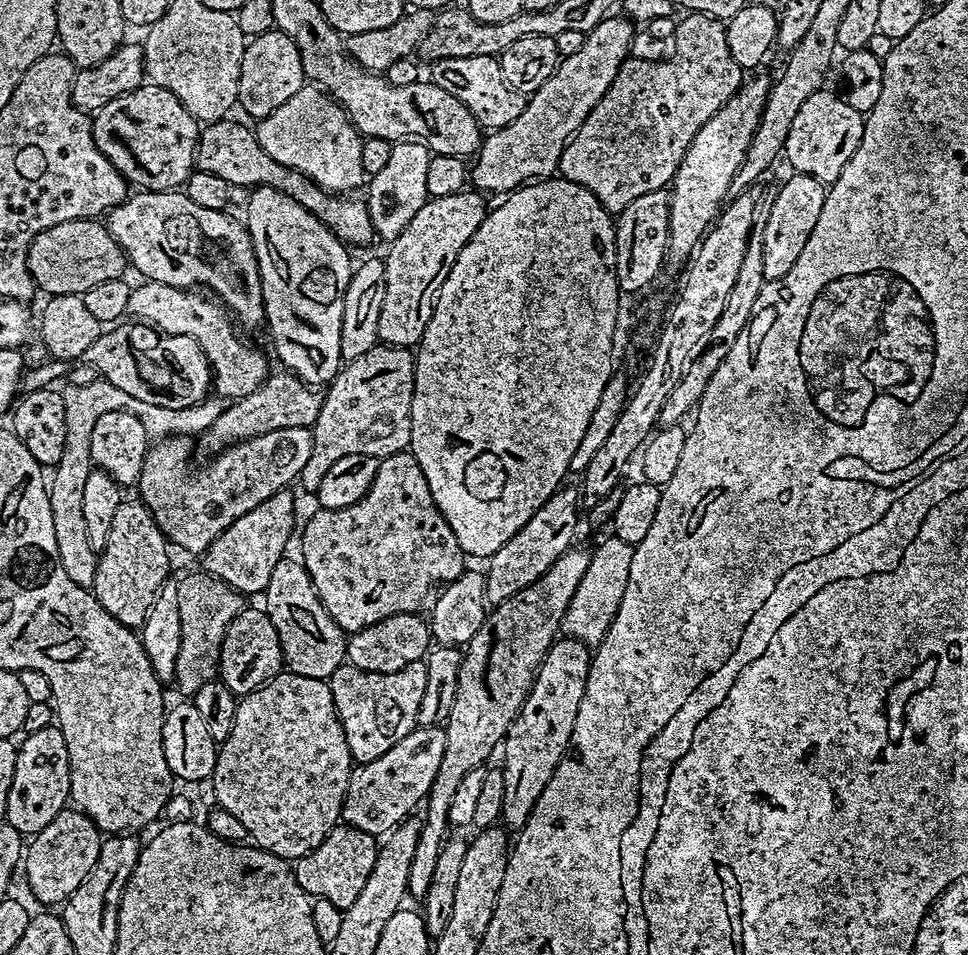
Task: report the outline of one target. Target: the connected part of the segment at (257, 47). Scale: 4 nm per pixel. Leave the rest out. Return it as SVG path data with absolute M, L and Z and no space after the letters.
M267 32L253 36L244 45L240 63L240 81L238 82L238 104L254 118L263 118L274 114L278 106L291 98L302 87L302 58L298 46L286 33Z

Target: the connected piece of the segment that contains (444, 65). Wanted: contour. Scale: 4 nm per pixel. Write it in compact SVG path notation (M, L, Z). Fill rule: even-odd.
M494 56L478 58L442 58L431 61L431 83L437 84L446 94L454 94L470 114L480 123L481 129L495 130L510 126L518 114L522 114L526 103L525 93L514 90L510 82L500 74L500 61Z

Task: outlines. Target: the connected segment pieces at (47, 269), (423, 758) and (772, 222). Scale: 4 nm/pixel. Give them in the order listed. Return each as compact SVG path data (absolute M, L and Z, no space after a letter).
M95 219L62 222L34 238L28 251L28 265L41 293L53 296L75 296L98 286L98 282L119 280L125 275L126 257L120 243Z
M418 726L413 732L406 734L402 742L390 746L390 750L382 754L382 758L356 764L344 795L343 823L375 837L381 835L380 831L382 834L392 832L421 807L430 786L434 786L442 754L446 754L446 734L443 727Z
M792 174L789 177L777 190L768 208L768 217L762 220L762 270L765 281L782 280L786 274L790 274L790 266L798 262L798 254L802 254L806 242L810 242L810 234L814 234L814 226L818 226L818 214L822 214L825 185L809 176Z

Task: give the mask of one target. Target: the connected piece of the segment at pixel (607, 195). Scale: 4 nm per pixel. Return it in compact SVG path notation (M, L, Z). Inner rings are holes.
M703 14L685 17L676 25L675 55L663 60L625 60L614 82L610 82L608 93L594 110L590 110L560 155L559 175L590 190L609 214L626 210L626 206L630 206L634 198L642 198L642 194L667 189L690 142L694 142L694 134L698 134L698 130L702 130L702 126L706 126L706 122L710 122L710 118L714 118L714 114L718 114L718 110L722 110L727 100L740 89L742 69L731 57L725 25Z

